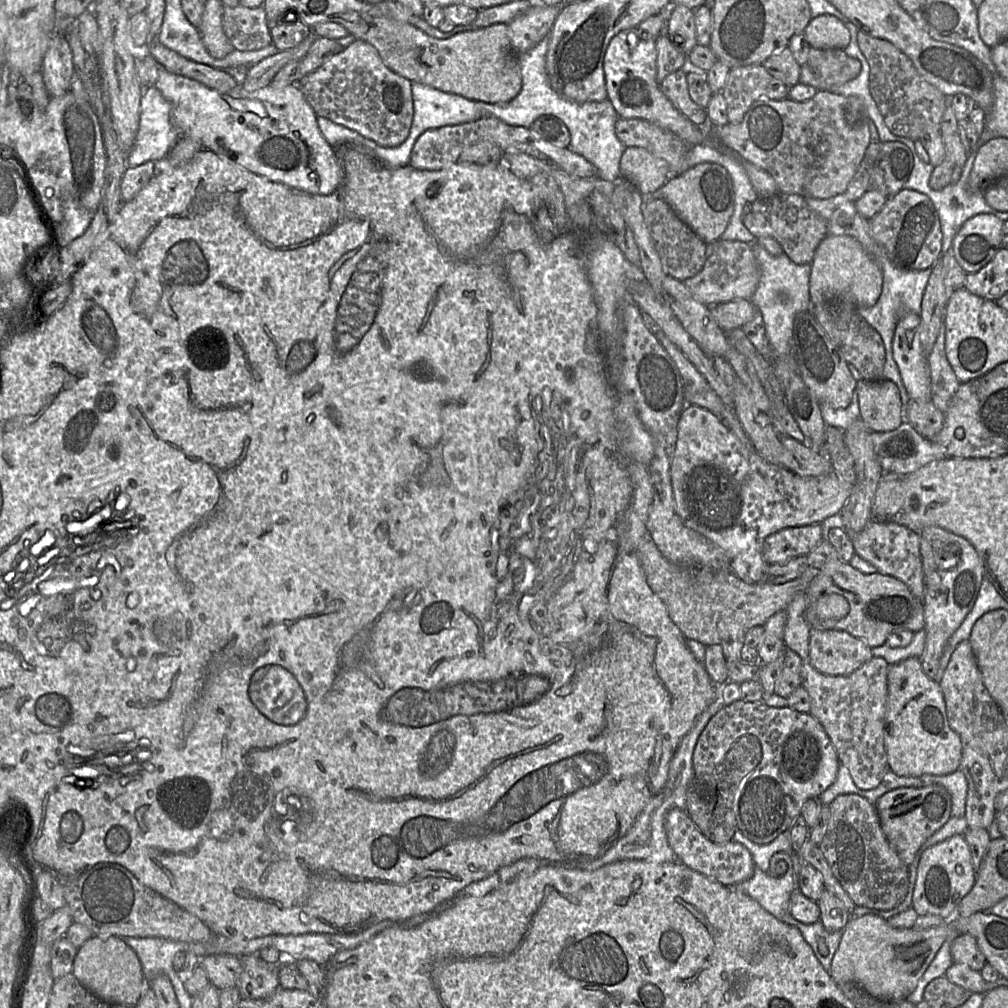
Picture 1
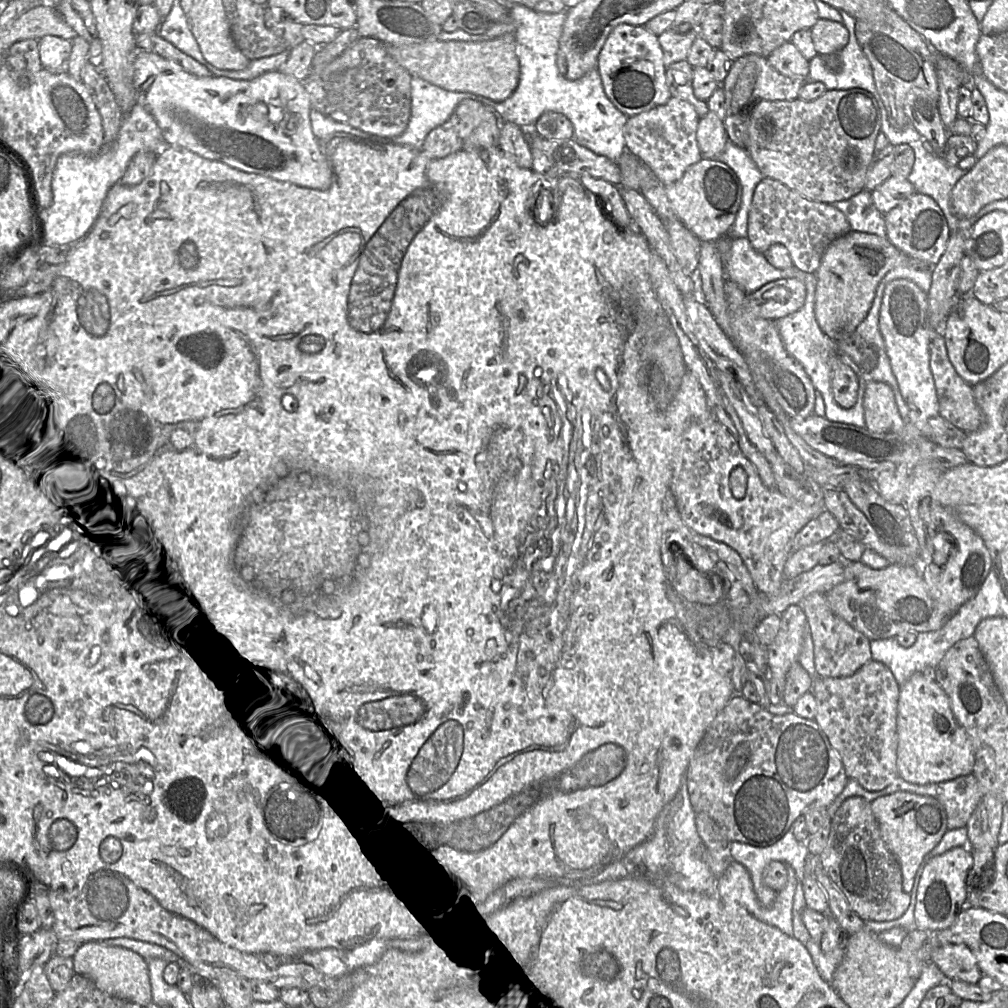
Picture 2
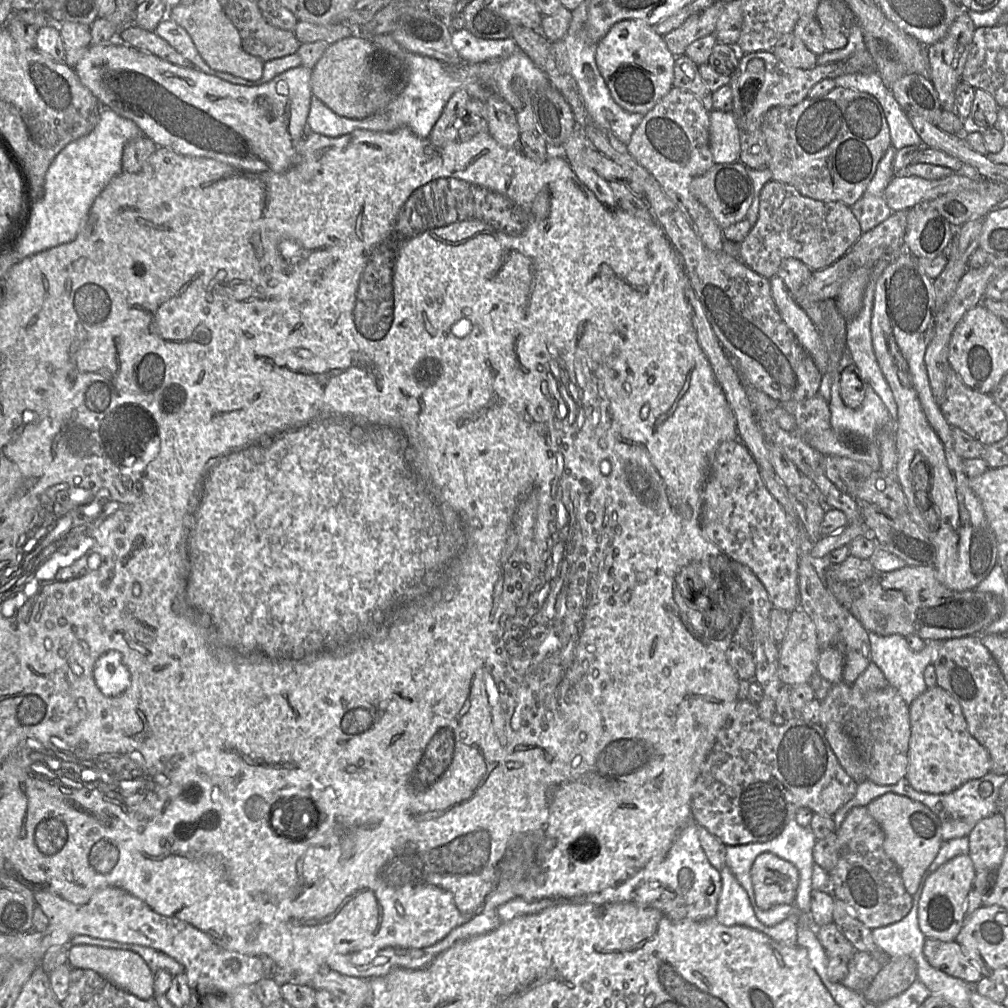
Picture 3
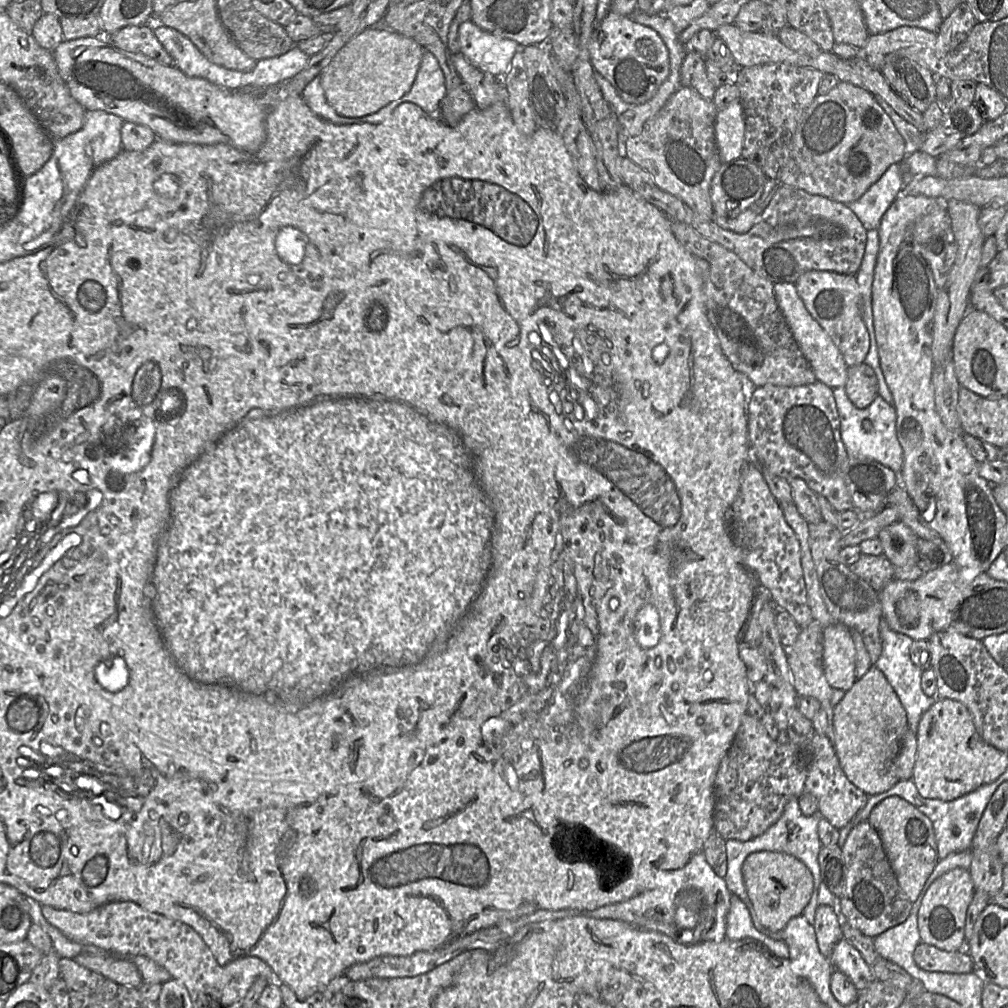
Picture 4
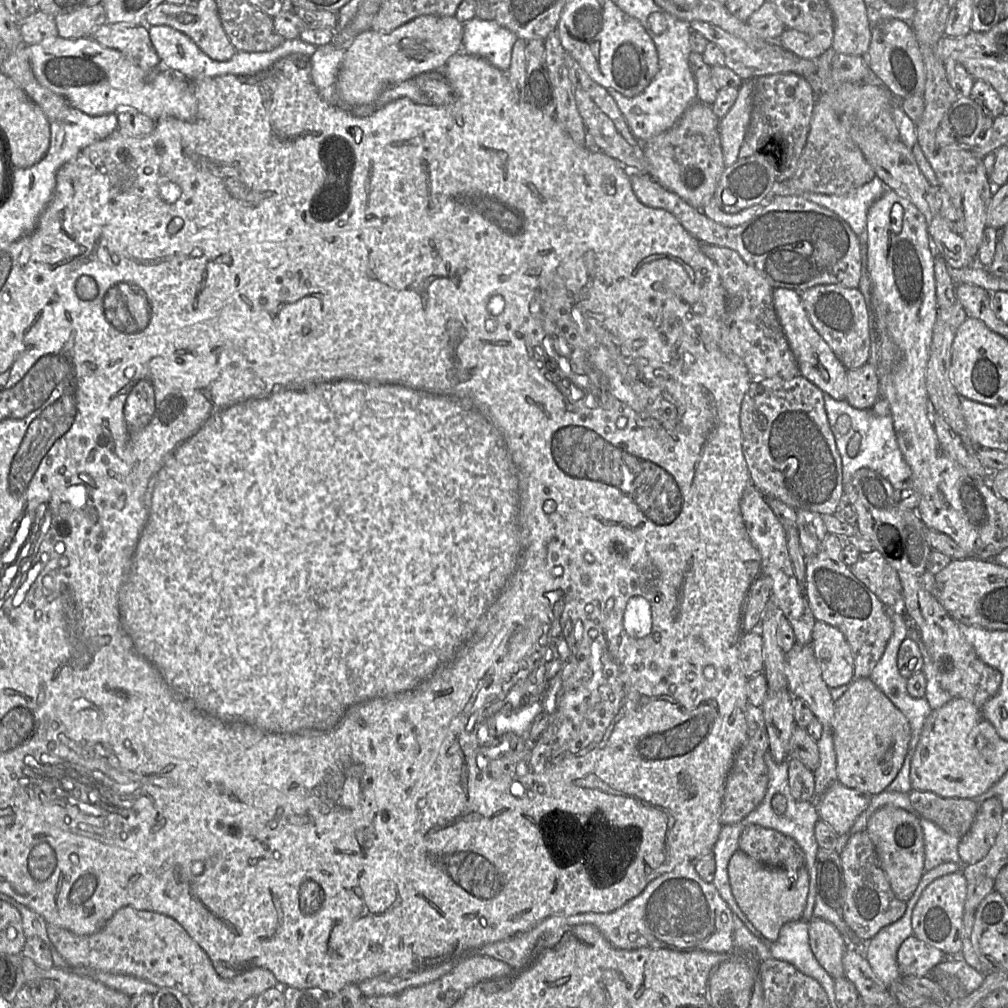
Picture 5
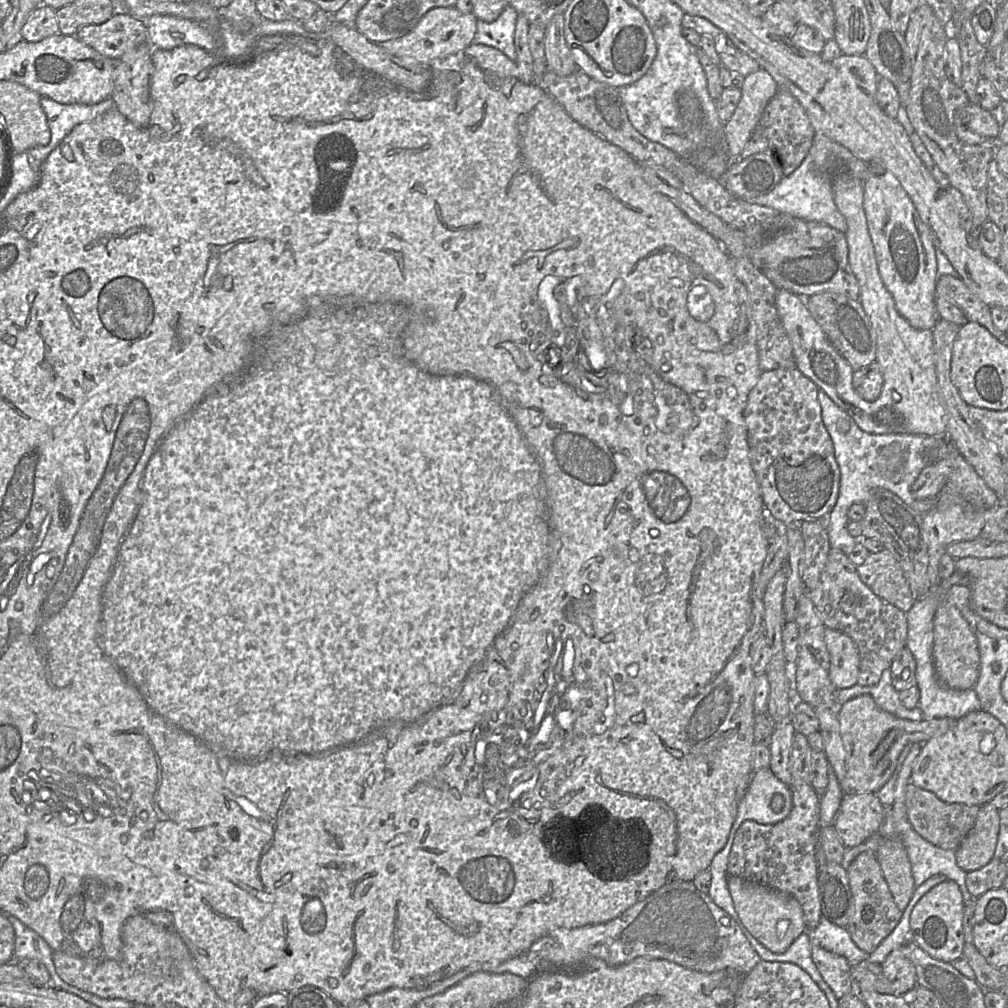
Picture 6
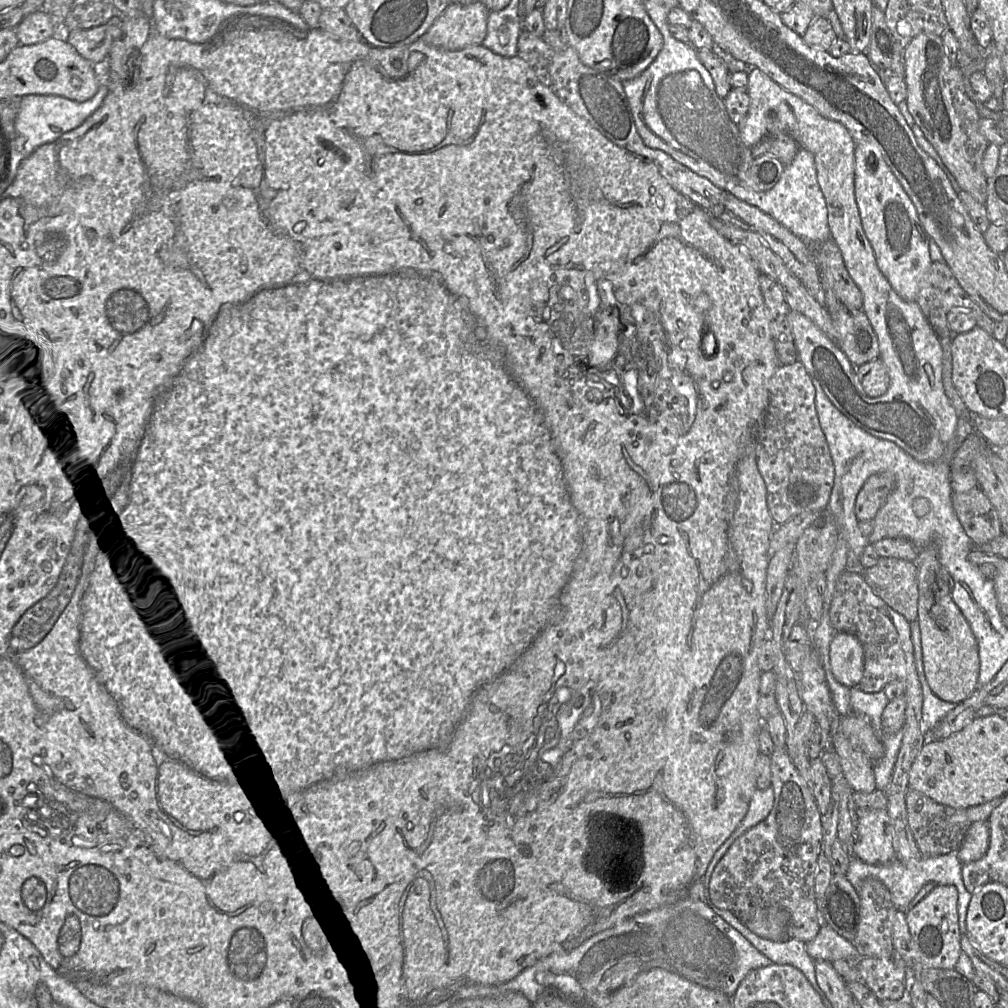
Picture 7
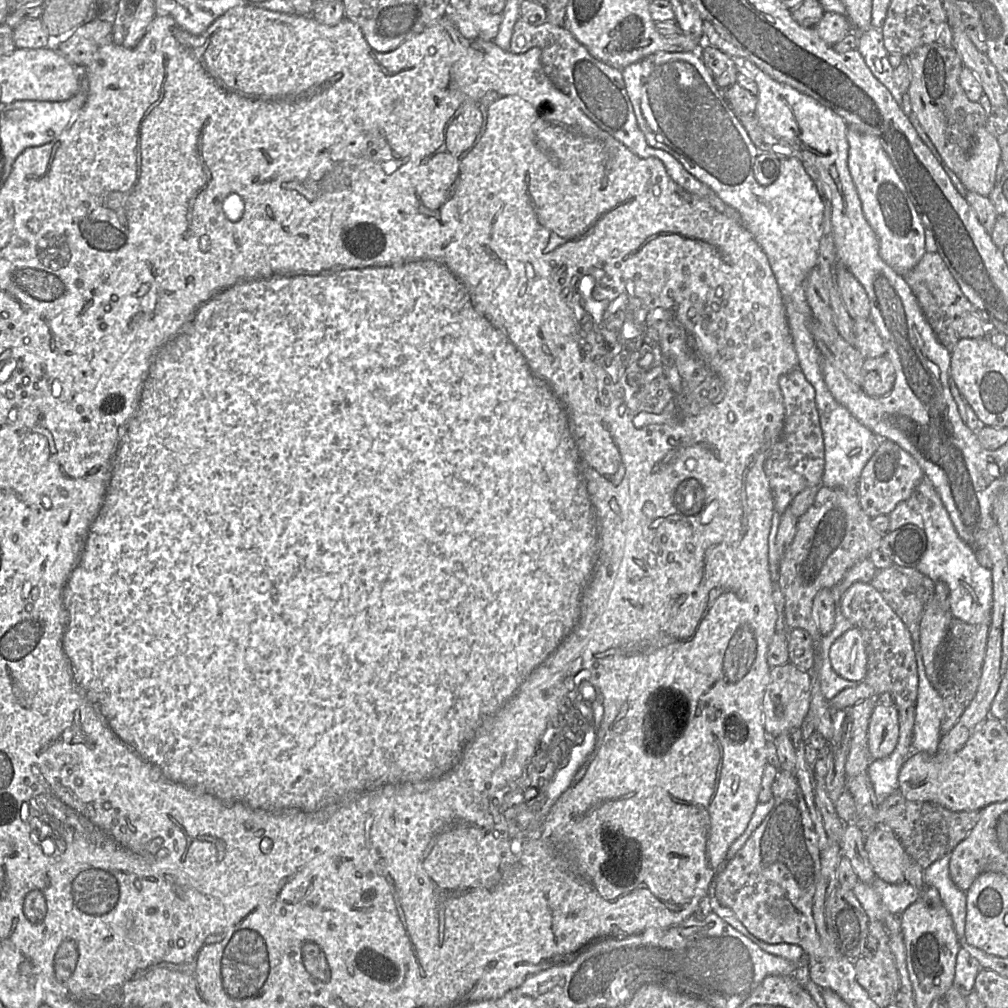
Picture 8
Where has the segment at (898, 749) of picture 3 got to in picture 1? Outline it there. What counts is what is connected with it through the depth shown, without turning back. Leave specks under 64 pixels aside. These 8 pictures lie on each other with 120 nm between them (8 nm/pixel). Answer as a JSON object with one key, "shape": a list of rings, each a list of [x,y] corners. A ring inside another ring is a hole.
{"shape":[[[874,656],[854,672],[843,676],[820,673],[809,660],[803,661],[801,667],[801,686],[810,697],[809,713],[822,725],[840,763],[862,790],[876,788],[889,770],[884,746],[888,668],[884,658]]]}

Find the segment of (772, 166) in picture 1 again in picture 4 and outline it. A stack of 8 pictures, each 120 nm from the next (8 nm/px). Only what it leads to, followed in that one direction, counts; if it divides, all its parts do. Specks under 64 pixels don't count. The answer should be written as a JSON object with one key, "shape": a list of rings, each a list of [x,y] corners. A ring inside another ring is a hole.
{"shape":[[[850,82],[839,83],[826,94],[818,94],[803,112],[792,139],[792,149],[778,173],[779,184],[848,204],[860,198],[893,163],[902,163],[905,142],[874,95]]]}

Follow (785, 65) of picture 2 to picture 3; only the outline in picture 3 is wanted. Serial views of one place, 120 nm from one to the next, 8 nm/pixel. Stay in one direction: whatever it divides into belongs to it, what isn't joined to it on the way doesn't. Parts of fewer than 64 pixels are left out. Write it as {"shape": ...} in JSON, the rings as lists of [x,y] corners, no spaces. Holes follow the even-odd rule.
{"shape":[[[793,32],[784,35],[774,46],[772,52],[784,64],[804,70],[817,65],[817,55],[811,52],[804,42]]]}

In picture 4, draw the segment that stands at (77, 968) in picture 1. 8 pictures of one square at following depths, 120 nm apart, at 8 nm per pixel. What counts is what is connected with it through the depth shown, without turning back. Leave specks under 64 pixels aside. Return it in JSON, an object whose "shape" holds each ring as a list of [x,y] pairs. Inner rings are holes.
{"shape":[[[81,953],[73,961],[121,985],[138,989],[143,983],[137,966],[128,958]]]}

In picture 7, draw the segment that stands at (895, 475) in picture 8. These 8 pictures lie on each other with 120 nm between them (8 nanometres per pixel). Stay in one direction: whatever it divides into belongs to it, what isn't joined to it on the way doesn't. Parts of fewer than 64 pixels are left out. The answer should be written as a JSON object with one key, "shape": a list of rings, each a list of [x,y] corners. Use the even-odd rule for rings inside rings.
{"shape":[[[888,472],[871,475],[859,491],[855,514],[859,521],[871,520],[895,487],[895,478]]]}

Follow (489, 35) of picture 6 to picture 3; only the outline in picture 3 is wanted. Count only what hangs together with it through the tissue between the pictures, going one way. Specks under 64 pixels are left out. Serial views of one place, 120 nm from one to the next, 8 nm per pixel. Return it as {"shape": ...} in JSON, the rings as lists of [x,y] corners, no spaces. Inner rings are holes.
{"shape":[[[467,29],[452,32],[451,42],[463,61],[469,63],[504,59],[518,49],[511,36],[506,39],[483,39]]]}

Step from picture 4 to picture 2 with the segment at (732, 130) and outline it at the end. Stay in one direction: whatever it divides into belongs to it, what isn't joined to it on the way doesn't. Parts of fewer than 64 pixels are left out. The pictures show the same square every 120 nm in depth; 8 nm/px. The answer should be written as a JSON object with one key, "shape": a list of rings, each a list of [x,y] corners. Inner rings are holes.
{"shape":[[[709,111],[699,120],[696,138],[702,156],[718,160],[728,142],[723,120]]]}

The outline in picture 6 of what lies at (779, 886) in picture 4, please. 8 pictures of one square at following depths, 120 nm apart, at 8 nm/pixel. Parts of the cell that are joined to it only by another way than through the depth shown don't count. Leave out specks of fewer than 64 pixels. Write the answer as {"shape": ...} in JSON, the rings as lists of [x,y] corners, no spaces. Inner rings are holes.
{"shape":[[[737,876],[727,877],[734,909],[749,933],[773,953],[784,952],[805,931],[803,910],[792,895]]]}

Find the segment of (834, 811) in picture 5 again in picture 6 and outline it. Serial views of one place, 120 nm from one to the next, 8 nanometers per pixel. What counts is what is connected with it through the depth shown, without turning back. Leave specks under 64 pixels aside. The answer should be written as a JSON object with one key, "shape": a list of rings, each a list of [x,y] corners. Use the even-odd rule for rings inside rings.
{"shape":[[[845,793],[832,826],[846,848],[855,847],[878,832],[886,810],[875,793]]]}

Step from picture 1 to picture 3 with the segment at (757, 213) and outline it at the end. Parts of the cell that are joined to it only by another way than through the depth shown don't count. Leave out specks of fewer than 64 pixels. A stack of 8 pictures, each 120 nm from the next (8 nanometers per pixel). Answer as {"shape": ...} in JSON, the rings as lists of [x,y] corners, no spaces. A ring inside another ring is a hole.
{"shape":[[[771,180],[765,183],[765,185],[761,189],[760,201],[759,201],[759,213],[755,225],[753,225],[752,229],[749,231],[745,239],[739,243],[739,248],[740,248],[739,259],[746,266],[748,266],[752,271],[754,271],[758,275],[768,280],[770,280],[771,278],[777,275],[781,262],[786,258],[798,259],[806,266],[808,266],[812,271],[818,271],[830,266],[835,261],[843,257],[851,249],[851,247],[857,242],[857,240],[861,237],[861,235],[862,235],[862,231],[859,222],[853,215],[849,206],[841,202],[825,202],[825,201],[814,200],[812,198],[802,195],[795,187],[791,185],[778,182],[775,180]]]}

